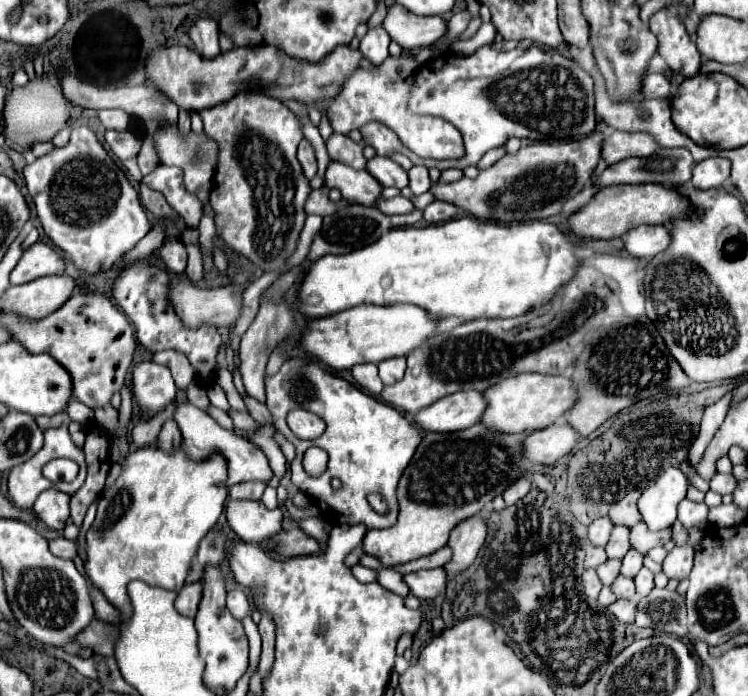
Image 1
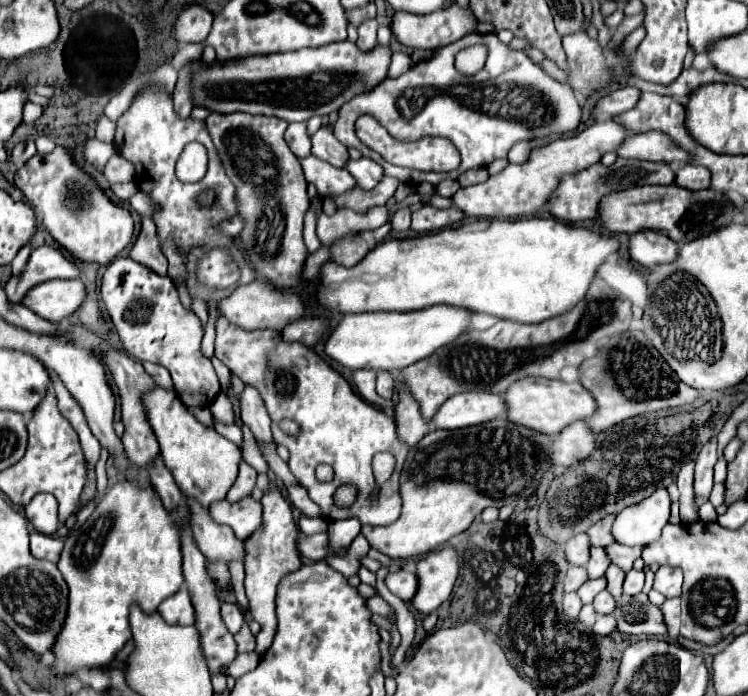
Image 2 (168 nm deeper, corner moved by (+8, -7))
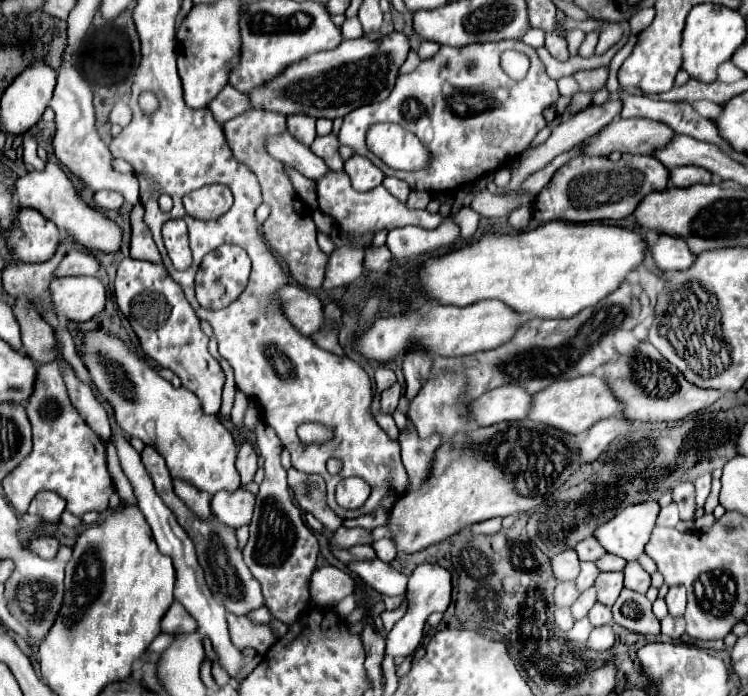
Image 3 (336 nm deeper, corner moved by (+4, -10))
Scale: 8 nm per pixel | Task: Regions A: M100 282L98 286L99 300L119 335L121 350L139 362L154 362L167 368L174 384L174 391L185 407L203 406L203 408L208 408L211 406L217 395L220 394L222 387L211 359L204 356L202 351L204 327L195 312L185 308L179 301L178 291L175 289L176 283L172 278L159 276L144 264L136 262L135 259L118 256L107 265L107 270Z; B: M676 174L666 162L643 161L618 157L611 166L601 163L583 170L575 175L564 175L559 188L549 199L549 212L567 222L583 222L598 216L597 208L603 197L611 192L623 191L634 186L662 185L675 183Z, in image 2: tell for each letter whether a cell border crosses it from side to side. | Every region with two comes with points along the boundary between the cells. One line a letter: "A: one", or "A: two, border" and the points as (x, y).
A: one
B: one

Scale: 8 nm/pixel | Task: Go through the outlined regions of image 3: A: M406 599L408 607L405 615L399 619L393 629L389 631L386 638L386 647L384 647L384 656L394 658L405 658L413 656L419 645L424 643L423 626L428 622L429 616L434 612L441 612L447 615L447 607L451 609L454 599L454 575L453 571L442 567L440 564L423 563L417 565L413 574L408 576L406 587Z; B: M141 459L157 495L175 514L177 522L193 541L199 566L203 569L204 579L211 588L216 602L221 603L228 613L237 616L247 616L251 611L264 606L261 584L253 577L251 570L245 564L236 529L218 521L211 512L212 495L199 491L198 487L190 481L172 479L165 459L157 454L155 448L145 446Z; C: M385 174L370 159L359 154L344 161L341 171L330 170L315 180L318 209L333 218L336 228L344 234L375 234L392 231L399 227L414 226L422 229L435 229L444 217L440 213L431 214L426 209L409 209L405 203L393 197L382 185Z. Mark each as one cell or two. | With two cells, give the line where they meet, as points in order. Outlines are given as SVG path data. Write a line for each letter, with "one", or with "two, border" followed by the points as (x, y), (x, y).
A: one
B: two, border (172, 479), (173, 491), (193, 511), (203, 519), (214, 516)
C: two, border (344, 169), (352, 186), (358, 190), (365, 191), (379, 184), (381, 185)

